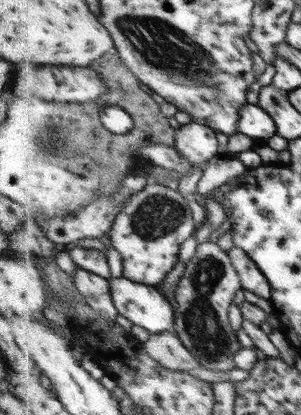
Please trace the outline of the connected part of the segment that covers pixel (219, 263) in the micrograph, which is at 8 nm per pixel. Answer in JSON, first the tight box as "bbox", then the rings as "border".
{"bbox":[174,241,244,371],"border":[[[215,241],[197,245],[195,255],[186,263],[187,269],[182,281],[179,281],[175,299],[178,302],[177,320],[174,330],[185,347],[197,357],[199,365],[213,371],[235,369],[233,357],[243,348],[236,331],[229,325],[229,309],[235,301],[239,289],[244,289],[242,277],[235,269],[228,253]]]}

